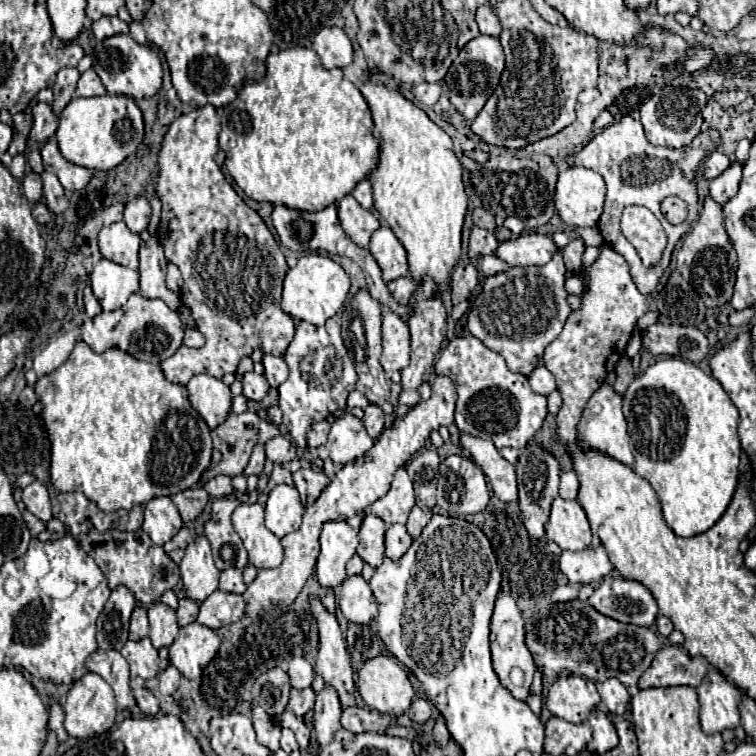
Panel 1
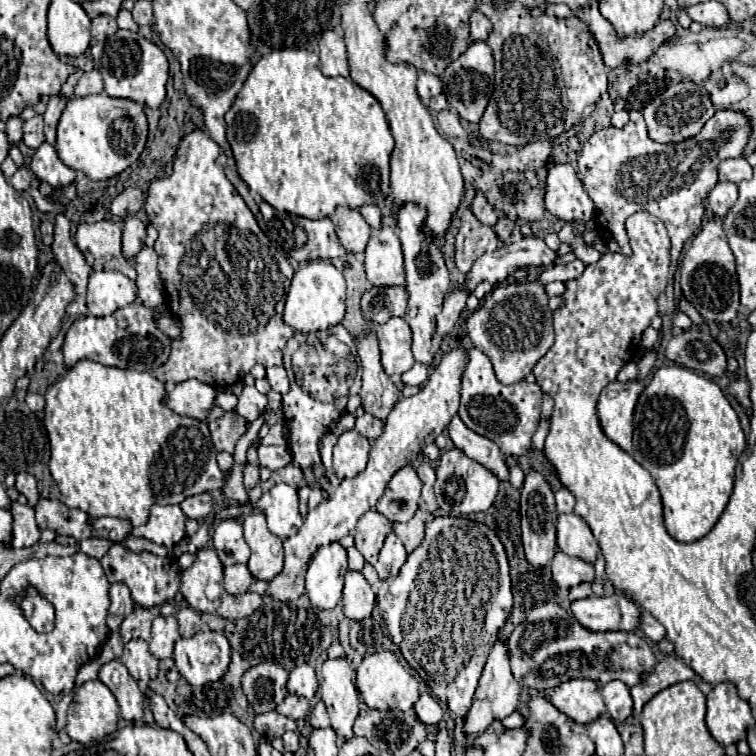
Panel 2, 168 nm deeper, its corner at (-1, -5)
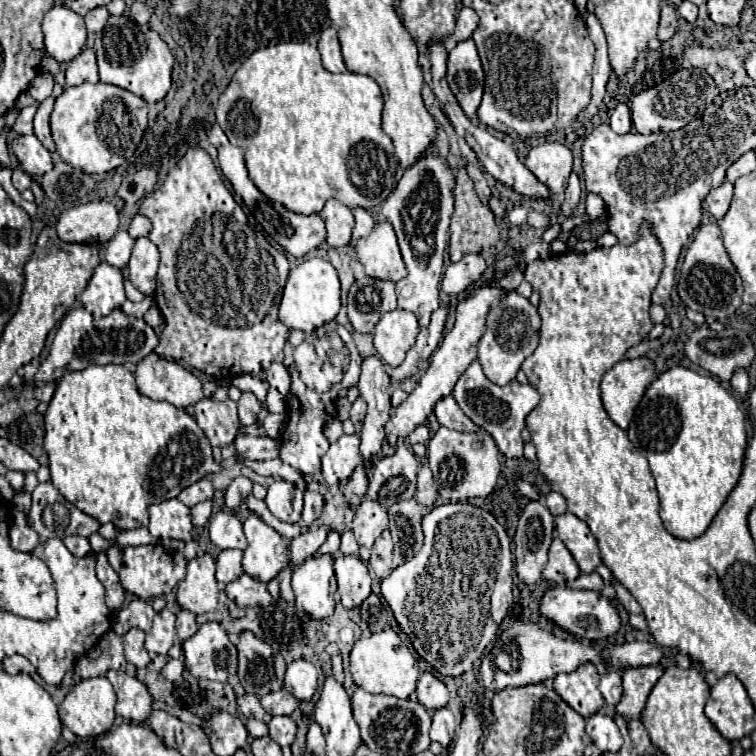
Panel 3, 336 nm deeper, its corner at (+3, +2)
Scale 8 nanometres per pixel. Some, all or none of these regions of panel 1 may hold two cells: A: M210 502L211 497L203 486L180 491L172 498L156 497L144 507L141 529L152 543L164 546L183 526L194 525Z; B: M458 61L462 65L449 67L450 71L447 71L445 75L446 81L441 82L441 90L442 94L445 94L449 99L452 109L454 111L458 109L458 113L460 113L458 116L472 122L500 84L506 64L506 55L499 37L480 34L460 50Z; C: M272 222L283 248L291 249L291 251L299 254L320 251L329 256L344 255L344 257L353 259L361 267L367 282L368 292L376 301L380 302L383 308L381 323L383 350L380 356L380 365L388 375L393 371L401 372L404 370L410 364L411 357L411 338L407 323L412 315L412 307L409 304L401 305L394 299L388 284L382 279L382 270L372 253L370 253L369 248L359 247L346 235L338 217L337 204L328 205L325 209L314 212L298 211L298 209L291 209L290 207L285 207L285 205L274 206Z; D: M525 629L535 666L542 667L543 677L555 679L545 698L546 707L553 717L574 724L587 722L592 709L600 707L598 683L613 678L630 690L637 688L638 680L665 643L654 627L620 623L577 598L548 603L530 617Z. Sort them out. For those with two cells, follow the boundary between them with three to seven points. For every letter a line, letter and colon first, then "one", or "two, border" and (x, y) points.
A: two, border (172, 498), (171, 500), (177, 508), (179, 517), (186, 524)
B: one
C: two, border (382, 307), (384, 305), (389, 308), (406, 324)
D: two, border (555, 679), (561, 673), (577, 673), (590, 678), (596, 684)

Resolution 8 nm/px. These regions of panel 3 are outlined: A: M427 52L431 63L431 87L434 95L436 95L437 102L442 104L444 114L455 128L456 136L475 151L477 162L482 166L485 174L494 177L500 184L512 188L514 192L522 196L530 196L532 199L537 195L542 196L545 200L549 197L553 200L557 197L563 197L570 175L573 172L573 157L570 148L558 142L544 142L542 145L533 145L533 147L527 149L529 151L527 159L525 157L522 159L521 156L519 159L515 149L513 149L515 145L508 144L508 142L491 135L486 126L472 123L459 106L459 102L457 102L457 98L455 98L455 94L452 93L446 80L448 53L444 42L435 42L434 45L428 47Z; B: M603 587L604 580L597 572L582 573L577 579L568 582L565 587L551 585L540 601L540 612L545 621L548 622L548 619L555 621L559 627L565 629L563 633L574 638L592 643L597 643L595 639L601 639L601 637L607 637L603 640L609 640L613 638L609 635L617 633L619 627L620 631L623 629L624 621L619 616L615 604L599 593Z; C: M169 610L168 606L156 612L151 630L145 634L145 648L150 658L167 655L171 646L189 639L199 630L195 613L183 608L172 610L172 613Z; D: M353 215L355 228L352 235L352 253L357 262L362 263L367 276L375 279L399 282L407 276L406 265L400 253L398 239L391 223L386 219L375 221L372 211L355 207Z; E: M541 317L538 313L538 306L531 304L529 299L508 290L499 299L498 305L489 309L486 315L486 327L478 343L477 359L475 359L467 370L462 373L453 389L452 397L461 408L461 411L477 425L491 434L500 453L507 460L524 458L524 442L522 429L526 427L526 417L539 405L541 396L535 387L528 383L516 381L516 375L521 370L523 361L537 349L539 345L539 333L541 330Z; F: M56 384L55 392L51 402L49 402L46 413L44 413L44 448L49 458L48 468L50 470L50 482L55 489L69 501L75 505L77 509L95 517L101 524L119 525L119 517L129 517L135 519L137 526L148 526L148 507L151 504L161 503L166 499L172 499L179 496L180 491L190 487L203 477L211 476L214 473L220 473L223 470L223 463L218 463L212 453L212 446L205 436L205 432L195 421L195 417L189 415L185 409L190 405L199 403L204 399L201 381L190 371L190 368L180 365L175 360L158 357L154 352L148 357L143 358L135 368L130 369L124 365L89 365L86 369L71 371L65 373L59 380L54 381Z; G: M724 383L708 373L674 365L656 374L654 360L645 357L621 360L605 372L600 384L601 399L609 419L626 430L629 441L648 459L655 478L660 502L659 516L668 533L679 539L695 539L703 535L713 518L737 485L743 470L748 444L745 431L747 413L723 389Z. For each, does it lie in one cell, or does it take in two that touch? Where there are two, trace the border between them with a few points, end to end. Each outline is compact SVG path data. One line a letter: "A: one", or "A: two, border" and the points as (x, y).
A: two, border (523, 159), (522, 161), (528, 170), (549, 190), (550, 196)
B: two, border (565, 586), (582, 588), (599, 591)
C: two, border (175, 611), (175, 630), (179, 642)
D: two, border (376, 221), (370, 233), (361, 236), (352, 245)
E: two, border (478, 359), (484, 374), (493, 382), (504, 385), (512, 378), (514, 379)
F: two, border (133, 369), (136, 386), (143, 394), (153, 399), (168, 401), (184, 409)
G: two, border (656, 374), (634, 408), (633, 416), (626, 429)

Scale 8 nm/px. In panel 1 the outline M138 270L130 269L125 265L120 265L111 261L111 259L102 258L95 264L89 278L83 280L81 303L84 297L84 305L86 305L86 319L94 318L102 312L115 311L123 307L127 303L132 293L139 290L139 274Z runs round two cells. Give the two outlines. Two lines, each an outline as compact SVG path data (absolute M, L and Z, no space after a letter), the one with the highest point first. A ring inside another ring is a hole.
M106 258L100 259L95 264L93 271L89 275L89 284L94 296L100 302L103 312L115 311L115 309L123 307L127 303L128 298L130 298L130 295L138 292L138 272L138 270L130 269L130 267L125 267L125 265L120 265Z
M85 278L83 280L83 286L82 286L82 293L81 293L81 303L84 297L84 305L86 305L86 319L94 318L96 315L99 315L99 313L102 313L102 307L100 306L100 302L98 302L98 299L96 299L96 296L94 296L94 293L91 289L91 286L89 284L89 278Z

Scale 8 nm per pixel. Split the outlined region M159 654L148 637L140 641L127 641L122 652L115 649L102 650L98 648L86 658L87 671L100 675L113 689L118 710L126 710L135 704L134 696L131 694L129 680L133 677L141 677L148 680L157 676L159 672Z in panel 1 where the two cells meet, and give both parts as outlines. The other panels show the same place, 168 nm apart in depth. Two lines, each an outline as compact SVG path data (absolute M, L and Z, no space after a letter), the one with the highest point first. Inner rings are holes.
M148 637L140 641L127 641L121 654L129 664L129 675L148 680L159 672L159 654Z
M98 648L86 658L87 671L100 675L113 689L118 710L126 710L135 704L131 694L129 664L121 652Z

